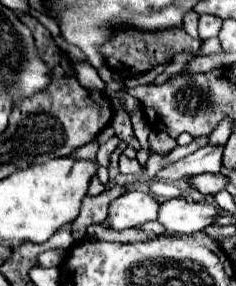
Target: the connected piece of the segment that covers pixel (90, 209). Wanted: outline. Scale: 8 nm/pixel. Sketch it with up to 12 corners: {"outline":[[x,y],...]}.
{"outline":[[111,187],[91,197],[85,195],[73,237],[81,241],[89,223],[107,217],[107,205],[123,195],[123,187]]}

